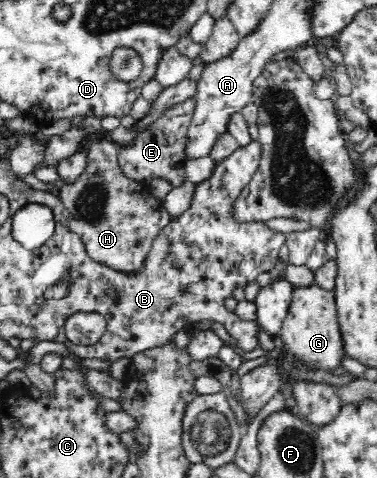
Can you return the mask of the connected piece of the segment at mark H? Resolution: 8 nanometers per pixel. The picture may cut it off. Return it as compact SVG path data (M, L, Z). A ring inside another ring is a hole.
M112 140L90 144L84 172L56 193L66 207L69 227L79 236L90 258L116 272L138 274L146 265L155 236L171 216L164 203L150 194L146 182L124 175L118 160L119 147Z

